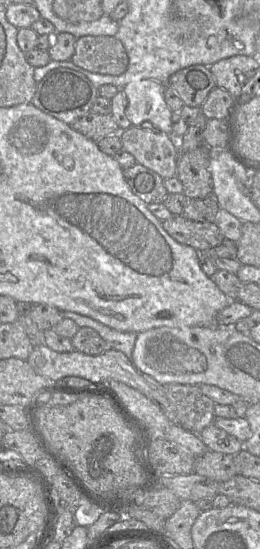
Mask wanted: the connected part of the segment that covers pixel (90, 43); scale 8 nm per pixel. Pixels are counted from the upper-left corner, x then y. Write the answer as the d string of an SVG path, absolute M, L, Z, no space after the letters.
M83 36L77 38L74 54L70 61L90 72L111 76L123 74L128 66L126 50L115 36Z

